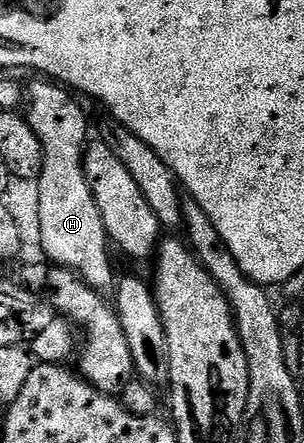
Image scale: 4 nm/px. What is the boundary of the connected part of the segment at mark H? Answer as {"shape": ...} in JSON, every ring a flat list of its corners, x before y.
{"shape":[[33,78,25,88,27,107,23,115,31,130,39,134,43,146,43,170,36,180,39,186,39,219,42,231,40,251,44,259,71,270,91,290,106,298,115,291,113,262,109,258,111,241,105,233,103,218,99,218,99,206,95,206,95,194,87,182,83,170,85,145,89,132,89,120,81,104,68,87,48,78]]}

